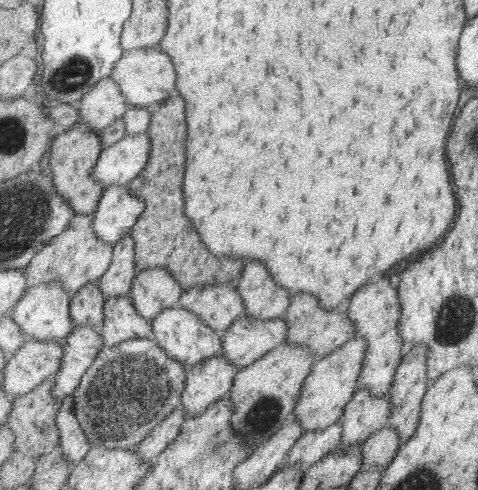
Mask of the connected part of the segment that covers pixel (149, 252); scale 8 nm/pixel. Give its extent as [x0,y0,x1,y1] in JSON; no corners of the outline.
[130,93,247,291]

